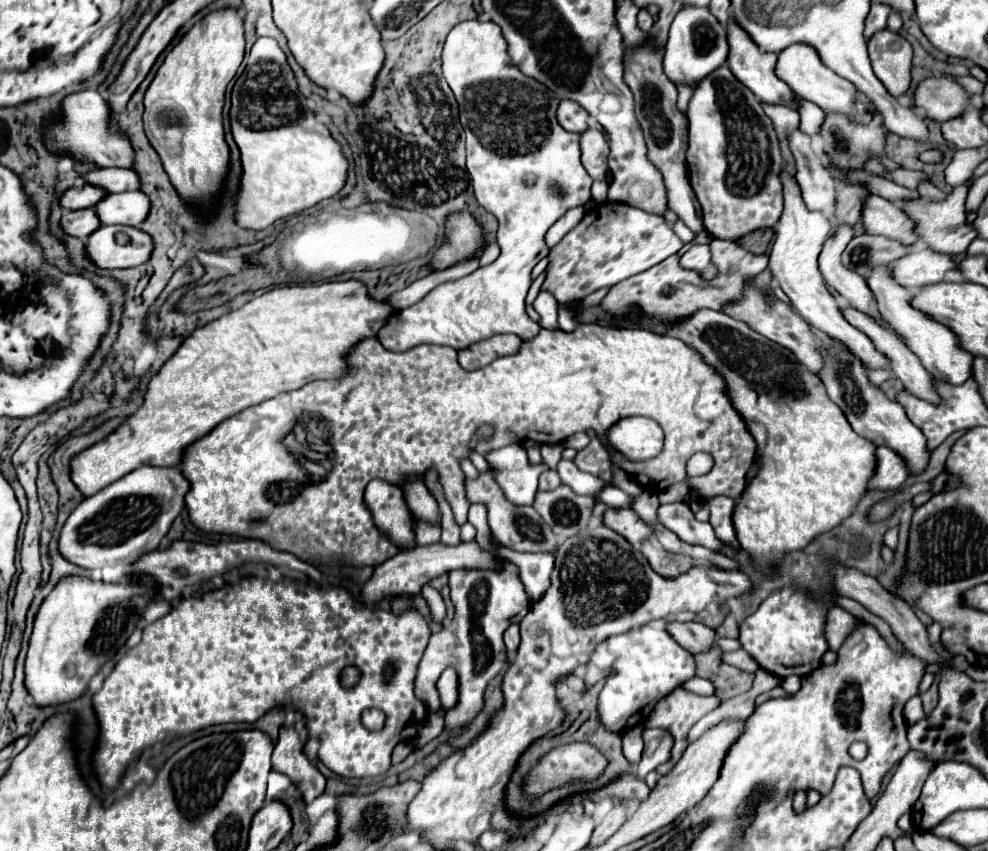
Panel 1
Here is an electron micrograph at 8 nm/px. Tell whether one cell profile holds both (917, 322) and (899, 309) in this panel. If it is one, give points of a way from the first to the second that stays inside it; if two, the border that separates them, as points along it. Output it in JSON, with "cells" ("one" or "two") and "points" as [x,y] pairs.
{"cells":"one","points":[[907,319]]}

